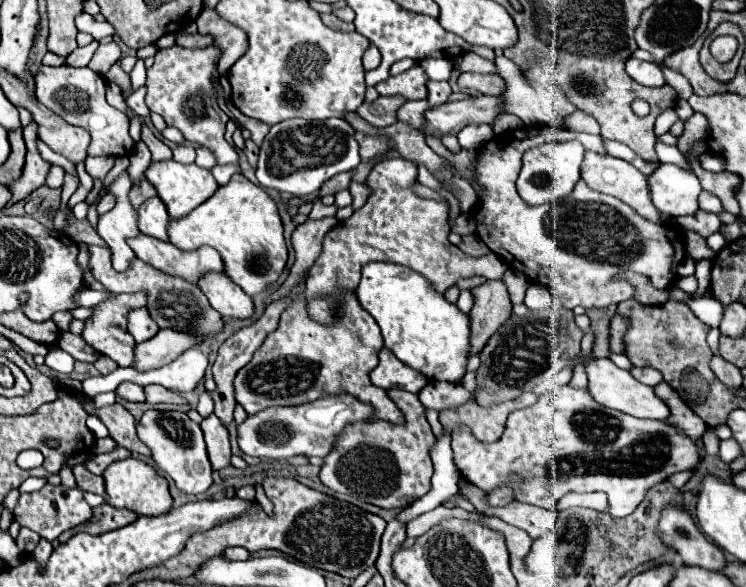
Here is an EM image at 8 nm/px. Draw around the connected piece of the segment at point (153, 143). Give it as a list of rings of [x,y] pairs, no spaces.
[[[146,125],[142,127],[142,141],[148,145],[148,149],[152,151],[152,159],[154,161],[168,161],[172,159],[172,151],[166,143],[162,143]]]

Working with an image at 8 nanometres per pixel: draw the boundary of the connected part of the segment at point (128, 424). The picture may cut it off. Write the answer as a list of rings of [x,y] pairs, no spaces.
[[[88,399],[86,403],[86,411],[88,413],[96,413],[102,423],[108,427],[110,437],[120,445],[126,447],[132,453],[138,455],[151,456],[151,451],[138,439],[136,435],[136,419],[130,415],[128,409],[124,409],[120,403],[112,405],[112,407],[102,407],[102,409],[94,409],[92,399]]]

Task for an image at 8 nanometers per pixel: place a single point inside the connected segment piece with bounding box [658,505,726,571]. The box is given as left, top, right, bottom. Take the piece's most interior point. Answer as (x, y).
(677, 529)

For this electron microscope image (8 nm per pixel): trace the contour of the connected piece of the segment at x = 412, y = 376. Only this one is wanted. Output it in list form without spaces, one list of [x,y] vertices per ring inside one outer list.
[[[382,349],[378,357],[380,357],[380,363],[370,373],[370,379],[374,385],[378,385],[382,389],[400,387],[402,391],[410,391],[410,393],[418,393],[424,385],[428,385],[428,379],[420,371],[408,369],[388,349]]]

